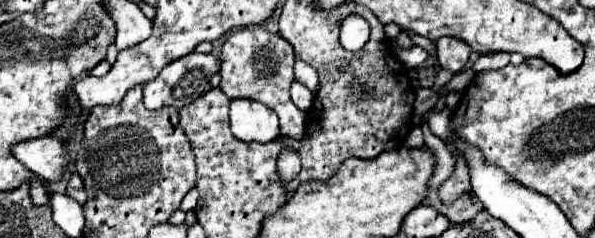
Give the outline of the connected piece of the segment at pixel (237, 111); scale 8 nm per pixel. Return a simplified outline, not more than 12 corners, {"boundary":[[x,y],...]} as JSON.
{"boundary":[[232,99],[230,129],[238,141],[280,137],[276,113]]}

